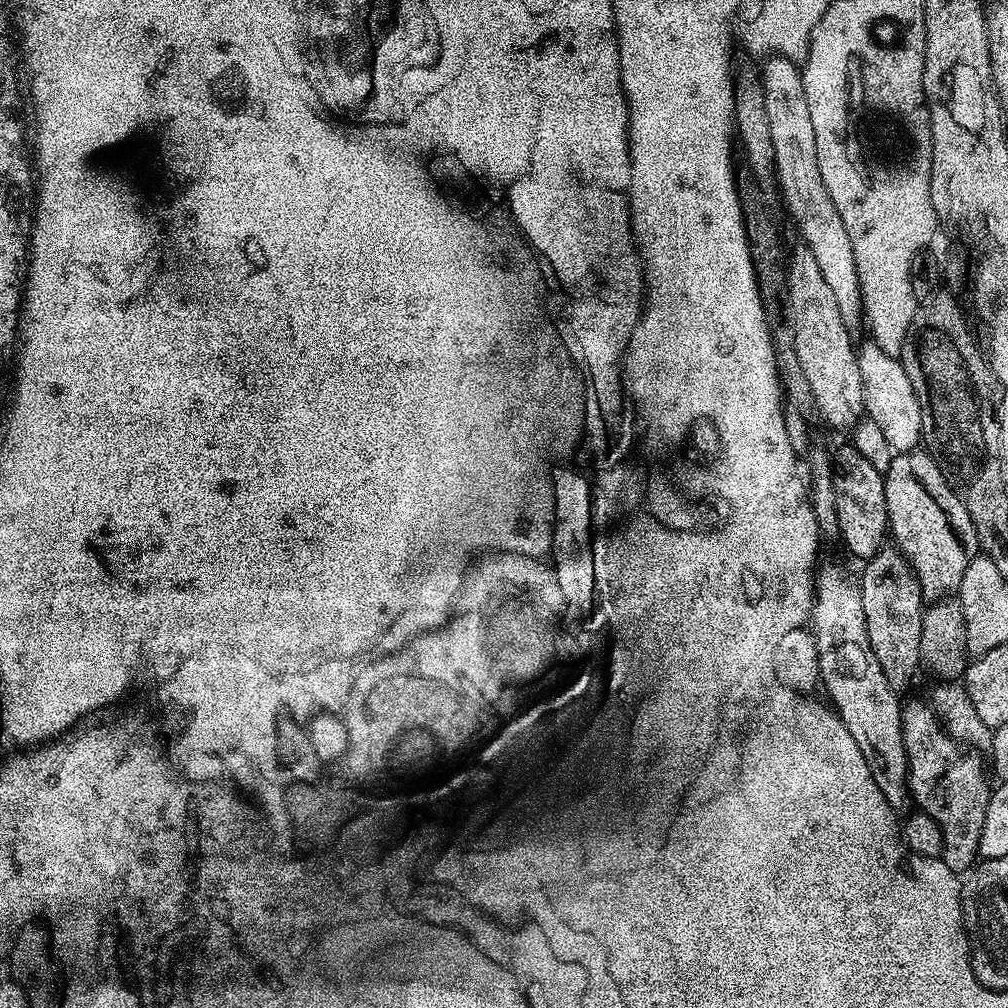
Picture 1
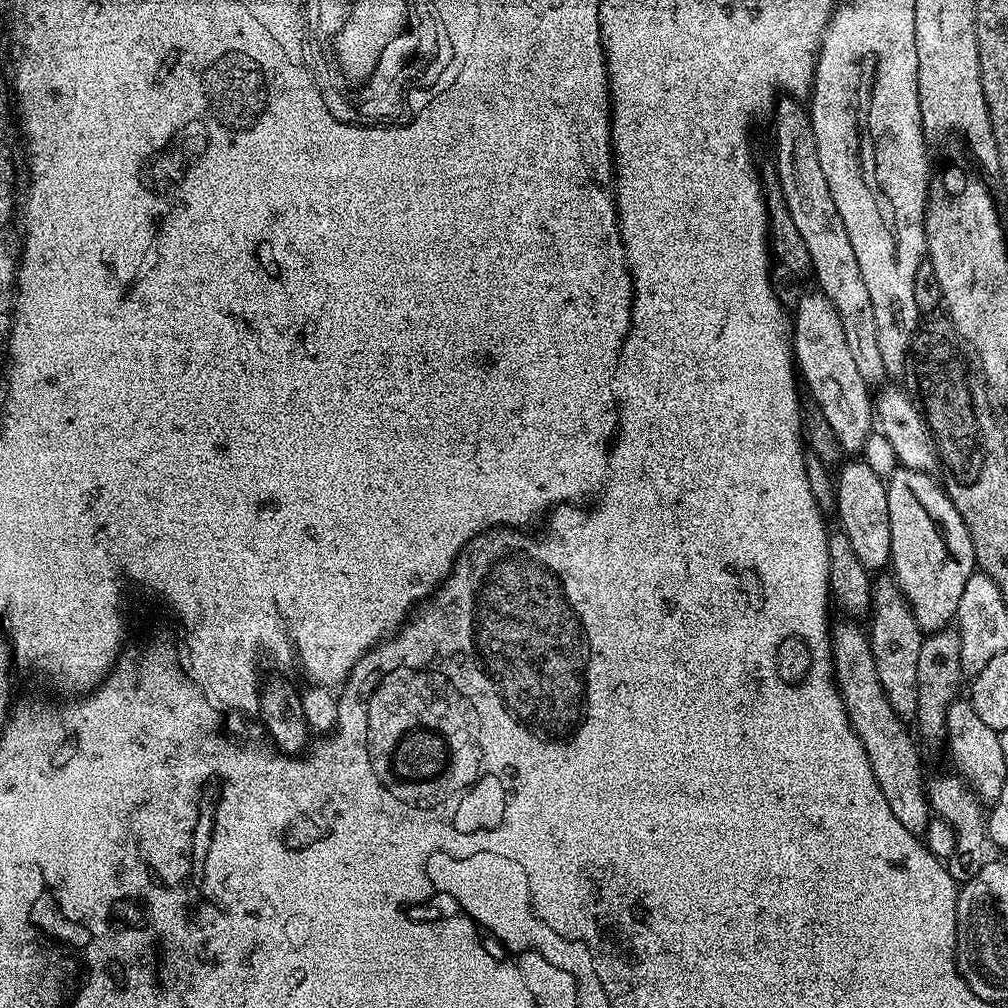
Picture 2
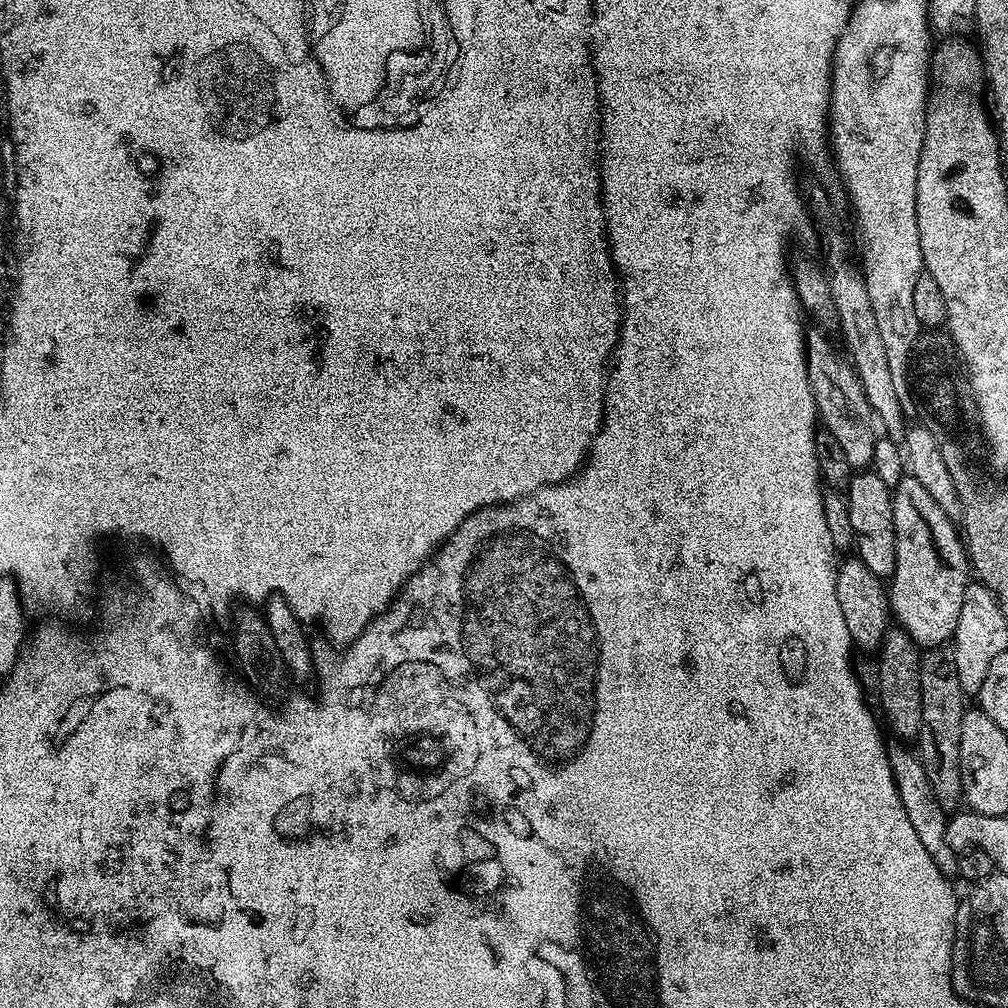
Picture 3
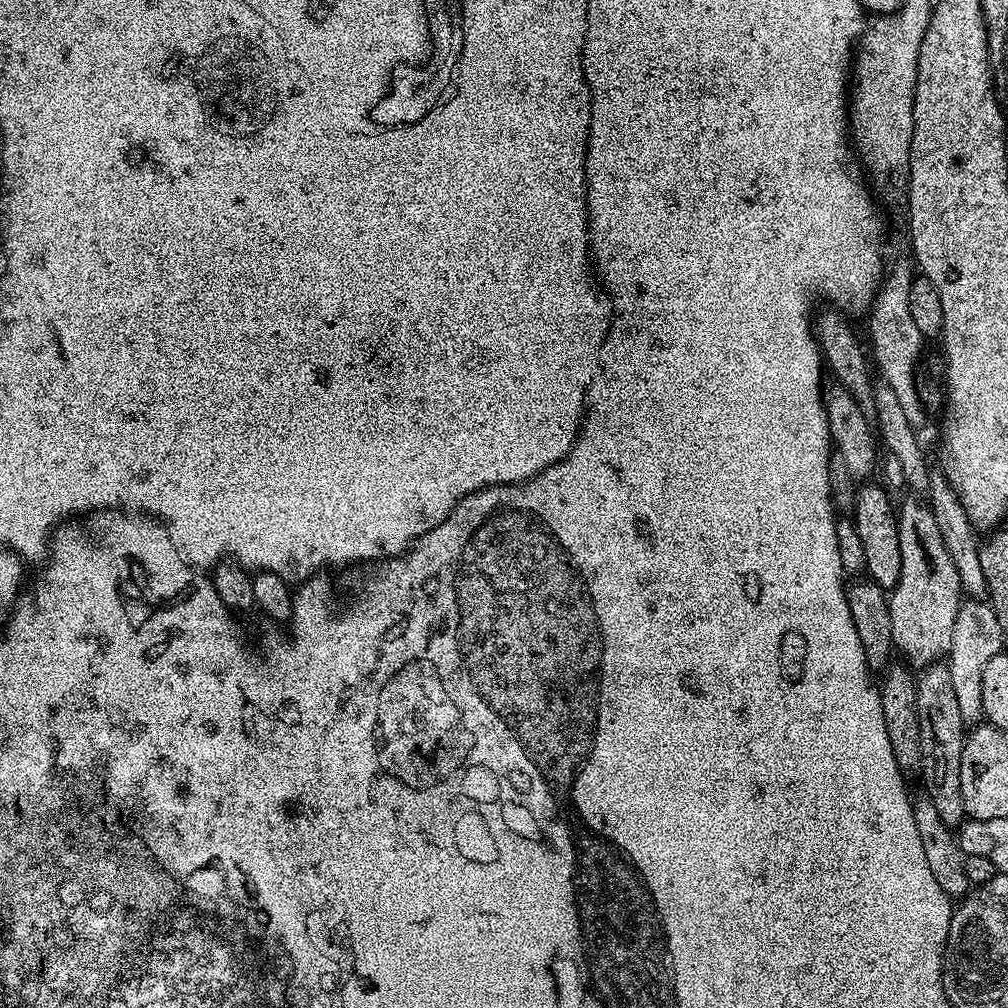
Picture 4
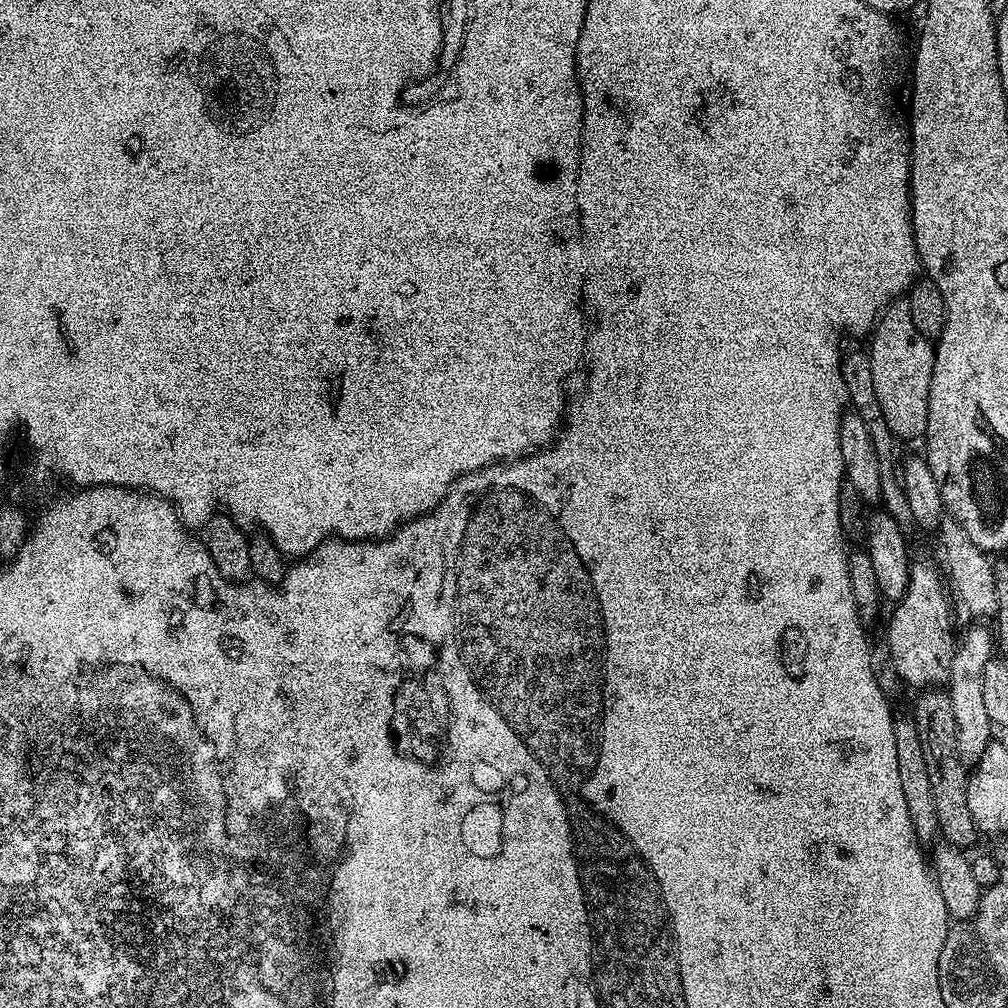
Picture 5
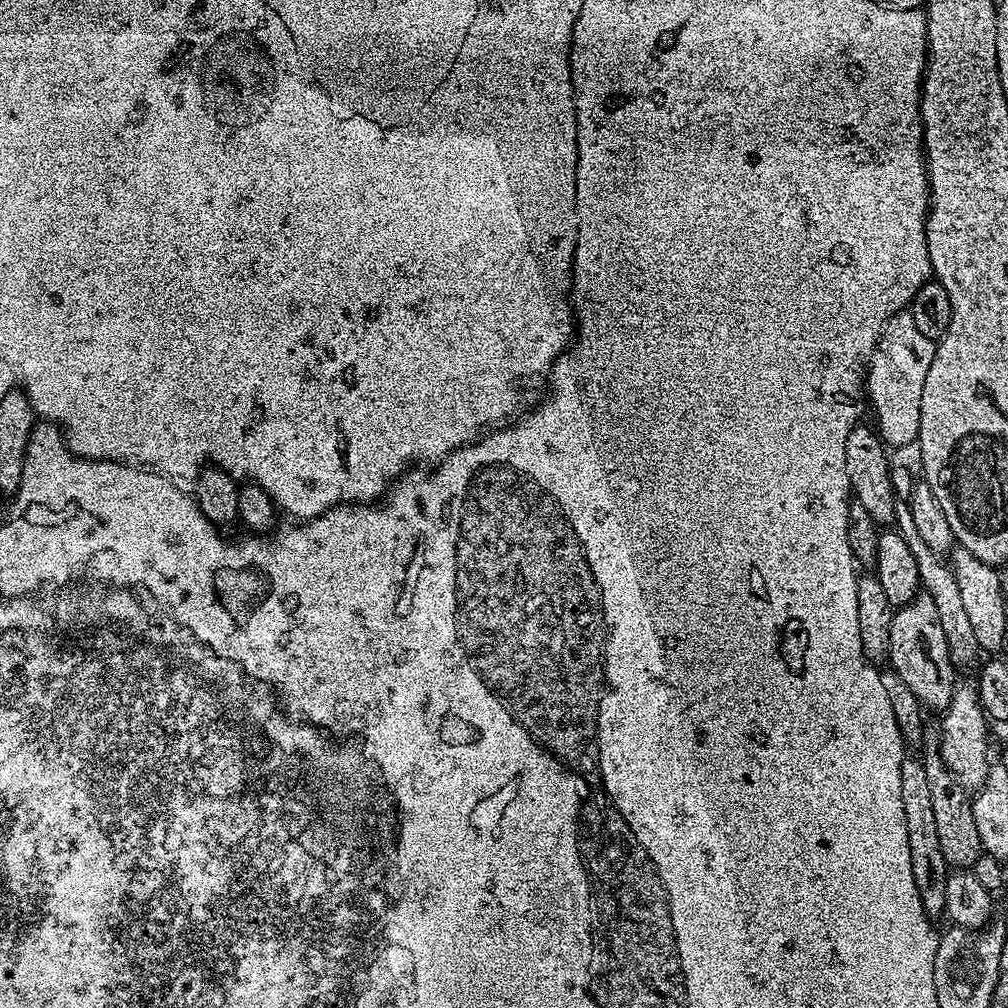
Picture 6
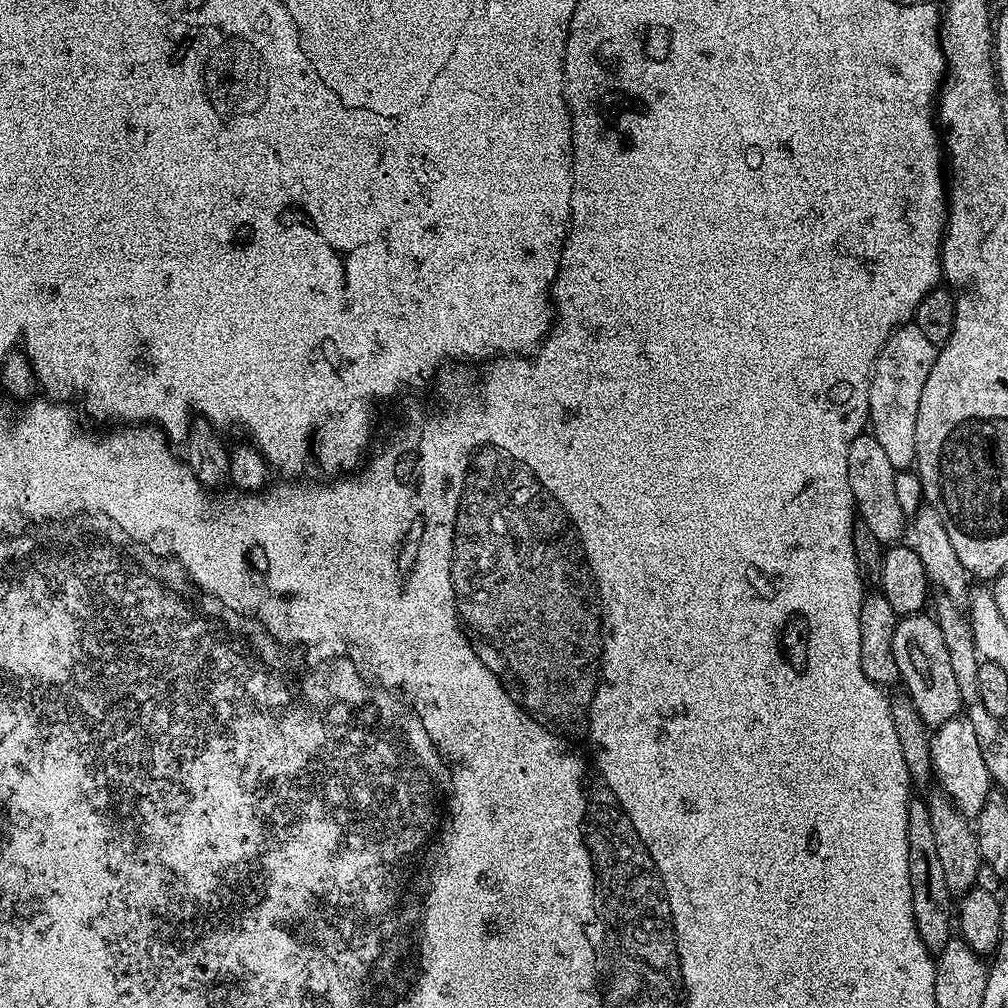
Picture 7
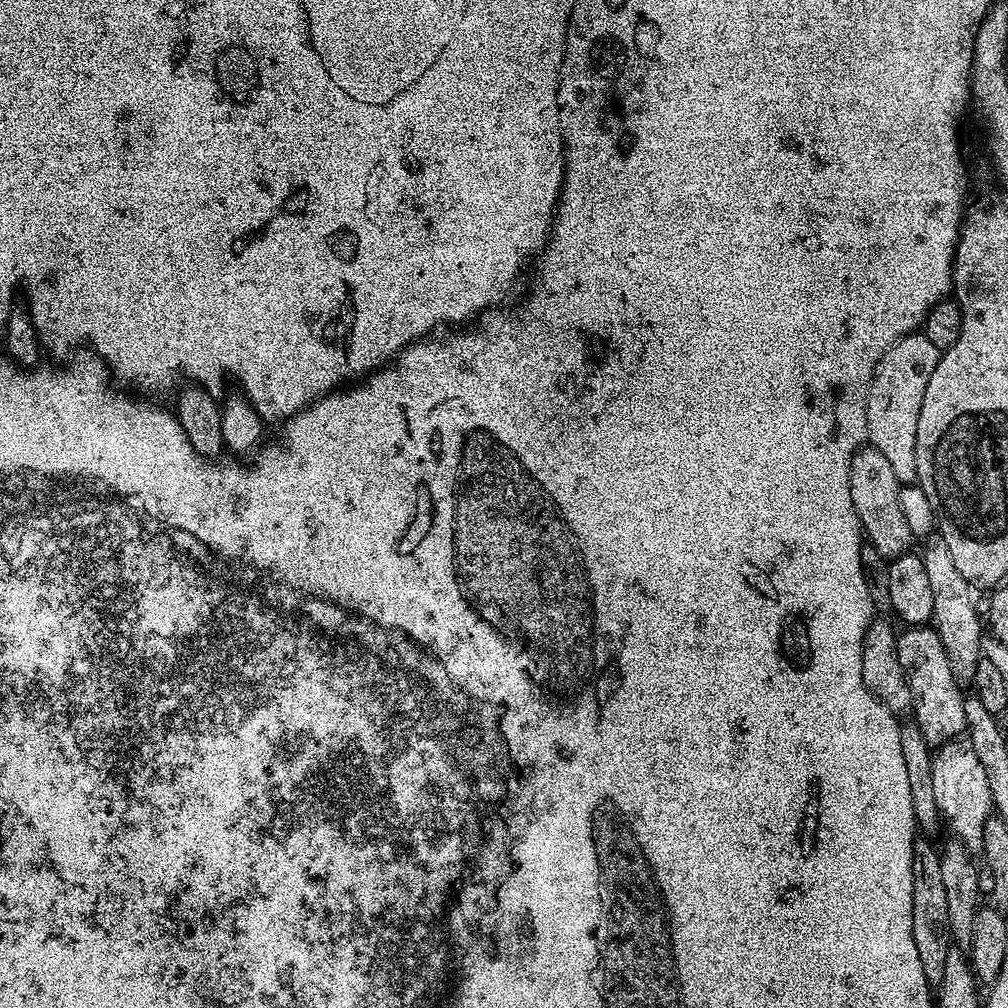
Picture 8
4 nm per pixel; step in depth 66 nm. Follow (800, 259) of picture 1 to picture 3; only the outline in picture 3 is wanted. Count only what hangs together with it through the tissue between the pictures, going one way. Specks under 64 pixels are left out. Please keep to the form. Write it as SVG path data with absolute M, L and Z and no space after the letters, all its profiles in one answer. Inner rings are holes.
M824 330L809 331L804 341L804 353L808 363L808 381L814 394L816 415L823 431L834 434L834 439L842 446L846 462L854 470L864 470L875 461L875 444L878 441L877 425L870 402L862 390L862 382L852 369L852 362L847 355L831 340Z

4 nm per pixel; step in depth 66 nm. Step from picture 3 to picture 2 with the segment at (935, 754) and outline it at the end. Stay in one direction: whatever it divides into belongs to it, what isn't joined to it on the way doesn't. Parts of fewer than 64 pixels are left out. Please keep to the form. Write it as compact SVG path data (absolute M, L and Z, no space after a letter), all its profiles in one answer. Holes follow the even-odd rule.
M947 626L938 632L927 633L922 642L922 650L918 654L918 710L914 724L920 727L920 732L936 744L945 739L948 734L946 710L961 695L960 683L966 680L962 670L962 638L955 627Z

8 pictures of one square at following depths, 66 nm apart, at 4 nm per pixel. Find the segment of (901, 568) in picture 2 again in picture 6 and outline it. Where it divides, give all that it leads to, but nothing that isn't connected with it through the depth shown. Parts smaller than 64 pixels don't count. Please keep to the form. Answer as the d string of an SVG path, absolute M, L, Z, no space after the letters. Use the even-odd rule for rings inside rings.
M928 595L915 596L905 608L895 609L890 629L887 659L890 668L910 686L925 709L943 710L950 706L958 683L958 668L952 664L945 631L939 621L934 599Z

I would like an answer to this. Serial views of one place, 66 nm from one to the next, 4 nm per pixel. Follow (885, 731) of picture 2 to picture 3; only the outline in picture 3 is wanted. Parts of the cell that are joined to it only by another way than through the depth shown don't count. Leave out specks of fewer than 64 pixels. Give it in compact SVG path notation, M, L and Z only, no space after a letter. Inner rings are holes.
M894 746L888 748L888 761L894 778L894 786L898 790L898 798L902 798L902 810L906 810L906 818L910 818L910 826L918 834L922 846L926 846L926 854L934 858L934 866L942 870L945 876L952 878L958 872L958 853L952 849L950 842L946 842L946 826L948 816L944 807L934 798L934 790L930 786L930 778L926 778L926 770L922 766L919 755L912 752L908 746Z

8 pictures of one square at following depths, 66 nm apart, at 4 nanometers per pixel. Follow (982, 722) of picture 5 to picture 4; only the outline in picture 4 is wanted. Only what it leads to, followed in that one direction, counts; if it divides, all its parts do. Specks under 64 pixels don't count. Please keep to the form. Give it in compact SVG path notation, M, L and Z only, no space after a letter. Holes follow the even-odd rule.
M984 598L965 599L958 610L958 618L954 622L954 638L946 657L950 679L953 682L964 721L976 722L983 717L982 673L986 670L986 662L990 662L990 658L998 655L1004 647L1002 626L998 626L998 614L994 614L991 603Z

